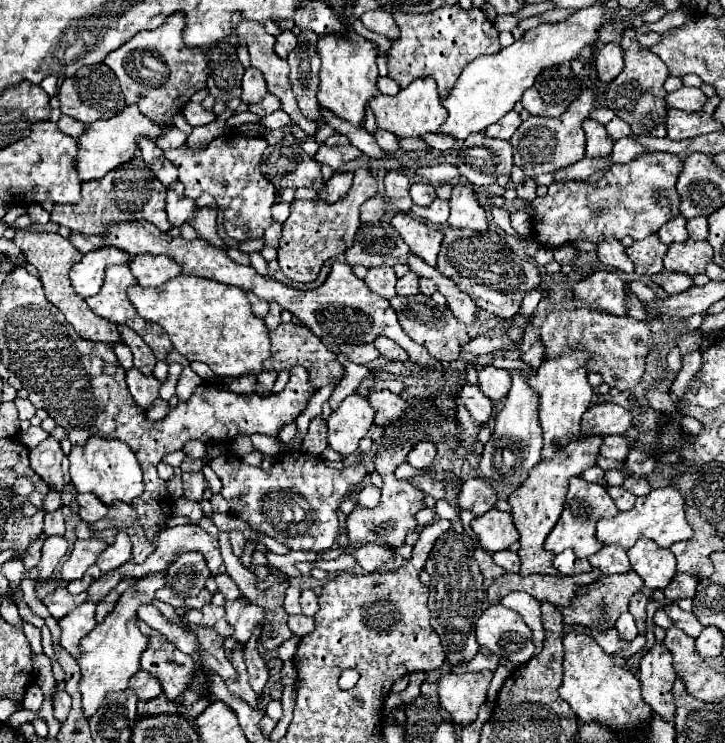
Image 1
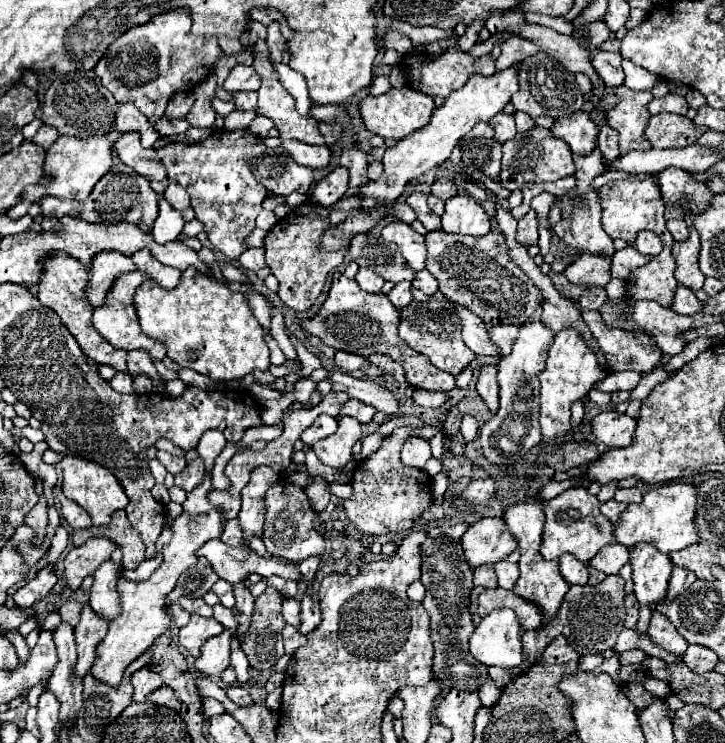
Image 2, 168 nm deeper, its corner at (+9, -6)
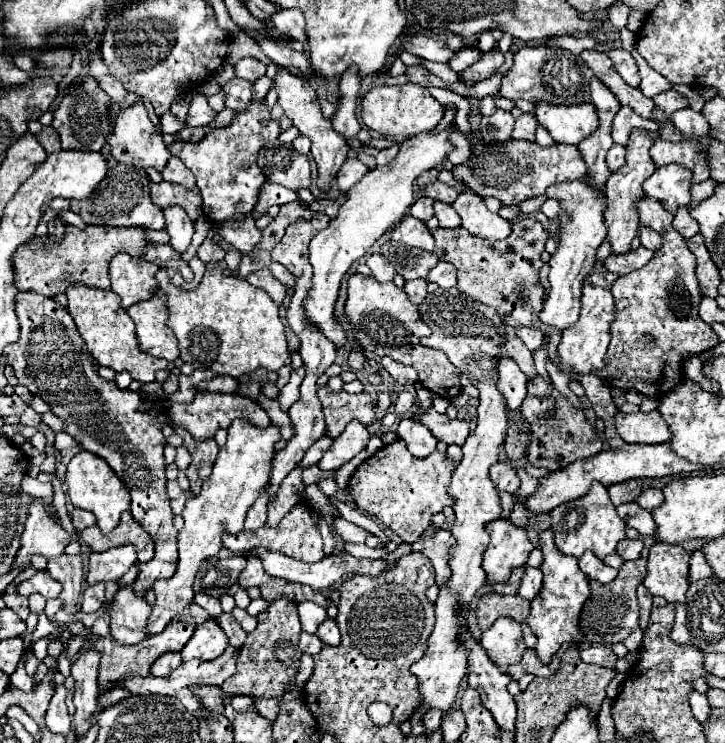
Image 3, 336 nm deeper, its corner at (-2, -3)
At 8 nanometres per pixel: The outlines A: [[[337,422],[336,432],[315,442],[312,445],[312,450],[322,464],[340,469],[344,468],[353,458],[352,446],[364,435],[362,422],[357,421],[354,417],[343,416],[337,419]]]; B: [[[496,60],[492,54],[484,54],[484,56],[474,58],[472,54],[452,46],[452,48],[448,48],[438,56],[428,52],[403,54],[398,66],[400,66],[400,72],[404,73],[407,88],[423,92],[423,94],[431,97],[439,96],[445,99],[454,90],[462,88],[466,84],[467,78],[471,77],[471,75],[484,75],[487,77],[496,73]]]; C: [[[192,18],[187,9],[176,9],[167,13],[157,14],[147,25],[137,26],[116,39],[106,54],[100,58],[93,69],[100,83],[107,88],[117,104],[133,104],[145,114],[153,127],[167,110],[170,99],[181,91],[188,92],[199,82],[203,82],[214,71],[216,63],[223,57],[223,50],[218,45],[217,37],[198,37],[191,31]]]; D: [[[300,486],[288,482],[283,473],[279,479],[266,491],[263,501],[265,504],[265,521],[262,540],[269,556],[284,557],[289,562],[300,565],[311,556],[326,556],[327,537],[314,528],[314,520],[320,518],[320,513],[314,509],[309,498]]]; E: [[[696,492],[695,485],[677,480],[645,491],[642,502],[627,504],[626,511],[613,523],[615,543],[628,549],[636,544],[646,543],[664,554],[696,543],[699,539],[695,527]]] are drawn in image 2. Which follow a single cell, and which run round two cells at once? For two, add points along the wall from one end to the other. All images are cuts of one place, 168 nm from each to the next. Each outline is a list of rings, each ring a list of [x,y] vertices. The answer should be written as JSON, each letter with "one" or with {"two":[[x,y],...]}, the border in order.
{"A":"one","B":"one","C":"one","D":"one","E":"one"}

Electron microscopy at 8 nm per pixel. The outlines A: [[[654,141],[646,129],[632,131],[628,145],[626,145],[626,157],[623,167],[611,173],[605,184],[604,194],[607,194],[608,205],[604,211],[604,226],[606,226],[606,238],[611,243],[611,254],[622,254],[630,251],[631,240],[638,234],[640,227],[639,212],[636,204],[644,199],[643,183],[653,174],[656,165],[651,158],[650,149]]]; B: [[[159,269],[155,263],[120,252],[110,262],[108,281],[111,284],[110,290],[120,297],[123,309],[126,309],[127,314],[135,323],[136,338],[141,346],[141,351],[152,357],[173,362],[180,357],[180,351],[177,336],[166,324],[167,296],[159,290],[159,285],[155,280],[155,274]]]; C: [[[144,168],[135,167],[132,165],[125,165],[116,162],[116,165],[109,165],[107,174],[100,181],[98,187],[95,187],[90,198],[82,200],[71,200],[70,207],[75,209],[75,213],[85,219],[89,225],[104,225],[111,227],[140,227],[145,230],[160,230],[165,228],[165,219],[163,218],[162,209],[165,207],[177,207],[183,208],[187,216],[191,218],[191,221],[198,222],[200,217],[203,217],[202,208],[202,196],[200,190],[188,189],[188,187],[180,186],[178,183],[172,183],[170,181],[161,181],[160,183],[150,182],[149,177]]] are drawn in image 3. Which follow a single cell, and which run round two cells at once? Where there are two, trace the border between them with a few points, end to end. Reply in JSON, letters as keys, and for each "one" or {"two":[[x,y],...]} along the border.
{"A":"one","B":{"two":[[158,290],[149,298],[134,302],[126,309]]},"C":{"two":[[150,182],[150,200],[161,209]]}}

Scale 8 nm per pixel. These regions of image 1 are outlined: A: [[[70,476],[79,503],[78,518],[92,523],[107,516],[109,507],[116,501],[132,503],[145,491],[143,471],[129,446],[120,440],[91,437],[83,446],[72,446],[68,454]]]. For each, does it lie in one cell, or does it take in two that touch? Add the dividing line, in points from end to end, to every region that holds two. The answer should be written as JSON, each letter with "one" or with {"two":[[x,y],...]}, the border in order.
{"A":{"two":[[77,493],[90,492],[108,507]]}}

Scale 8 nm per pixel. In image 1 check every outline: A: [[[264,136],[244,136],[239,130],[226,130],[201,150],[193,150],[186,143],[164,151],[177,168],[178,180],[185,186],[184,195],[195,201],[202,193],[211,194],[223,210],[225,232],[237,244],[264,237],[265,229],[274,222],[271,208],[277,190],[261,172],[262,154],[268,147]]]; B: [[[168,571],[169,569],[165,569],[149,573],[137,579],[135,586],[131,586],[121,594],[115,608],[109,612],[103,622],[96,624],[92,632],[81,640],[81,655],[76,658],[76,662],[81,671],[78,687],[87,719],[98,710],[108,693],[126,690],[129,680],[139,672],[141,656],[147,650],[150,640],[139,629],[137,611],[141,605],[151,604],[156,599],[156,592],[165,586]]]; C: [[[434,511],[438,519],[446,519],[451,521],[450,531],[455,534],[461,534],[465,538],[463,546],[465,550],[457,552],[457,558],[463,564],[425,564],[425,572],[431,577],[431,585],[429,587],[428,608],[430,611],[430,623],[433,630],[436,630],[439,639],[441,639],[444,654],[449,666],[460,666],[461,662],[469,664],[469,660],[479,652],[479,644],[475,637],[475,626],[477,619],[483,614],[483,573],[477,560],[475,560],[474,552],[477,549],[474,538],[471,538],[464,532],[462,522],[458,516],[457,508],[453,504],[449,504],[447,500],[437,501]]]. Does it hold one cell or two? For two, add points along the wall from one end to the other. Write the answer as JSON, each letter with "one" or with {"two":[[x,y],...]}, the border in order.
{"A":"one","B":"one","C":"one"}

